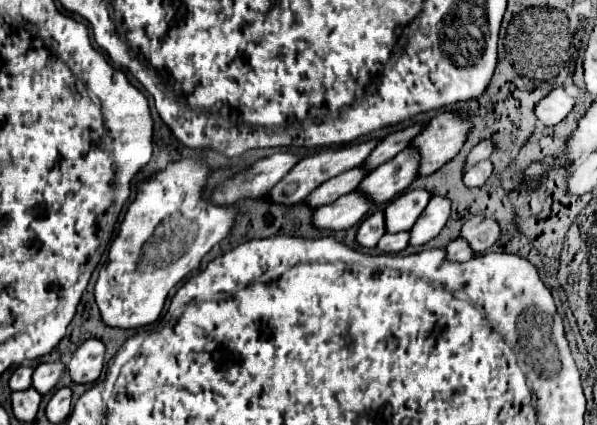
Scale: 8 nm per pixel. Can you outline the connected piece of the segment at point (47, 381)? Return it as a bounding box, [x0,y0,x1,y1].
[32,363,64,393]

